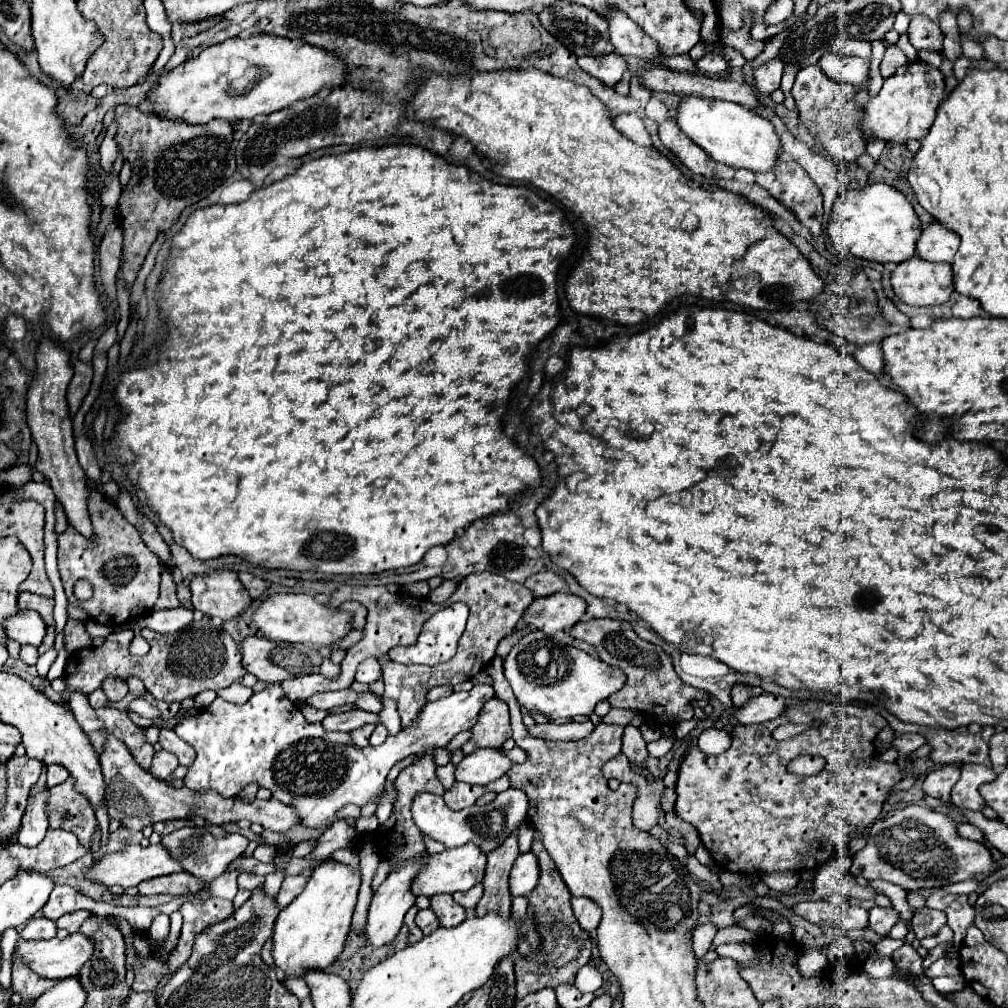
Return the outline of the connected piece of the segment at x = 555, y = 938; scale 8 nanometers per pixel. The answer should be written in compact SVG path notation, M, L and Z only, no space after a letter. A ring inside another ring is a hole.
M537 829L533 831L535 831L535 837L533 837L531 851L539 859L541 877L537 887L529 895L529 907L537 911L541 919L545 919L545 931L541 931L541 939L543 939L541 953L537 953L533 959L515 961L517 999L523 999L529 993L545 989L545 987L557 987L559 983L573 983L573 977L579 971L579 967L583 967L591 957L591 937L585 935L585 931L581 931L581 927L577 927L577 921L573 919L569 889L565 887L561 875L557 875L557 869L553 867L553 861L549 859L549 853L545 851L541 843L539 831Z

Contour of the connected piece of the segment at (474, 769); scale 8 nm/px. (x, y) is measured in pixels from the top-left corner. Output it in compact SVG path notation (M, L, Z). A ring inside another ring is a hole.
M477 749L457 765L455 779L471 785L487 785L507 775L513 765L515 763L505 755L503 749Z

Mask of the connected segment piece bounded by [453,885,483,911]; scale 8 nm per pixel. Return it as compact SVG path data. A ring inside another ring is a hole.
M477 885L477 887L469 889L467 893L455 893L453 899L455 899L459 905L463 905L467 911L475 911L477 901L481 899L481 895L483 895L483 885Z

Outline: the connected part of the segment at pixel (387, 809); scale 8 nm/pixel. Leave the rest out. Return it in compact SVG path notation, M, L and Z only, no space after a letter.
M395 789L381 801L381 805L379 805L379 809L377 809L377 819L379 819L379 823L385 823L387 819L389 819L389 815L391 815L391 811L393 811L393 803L395 803Z

